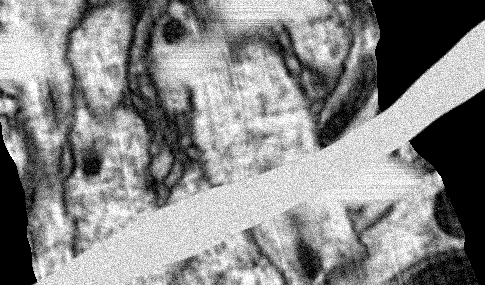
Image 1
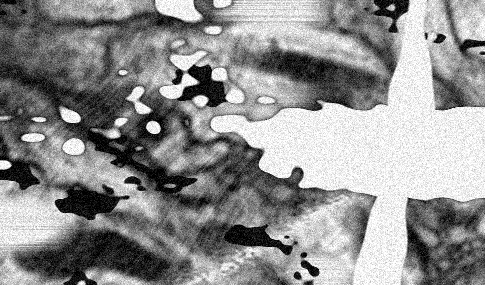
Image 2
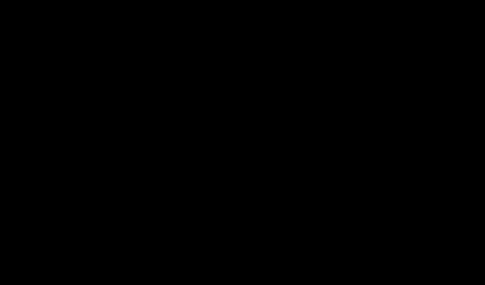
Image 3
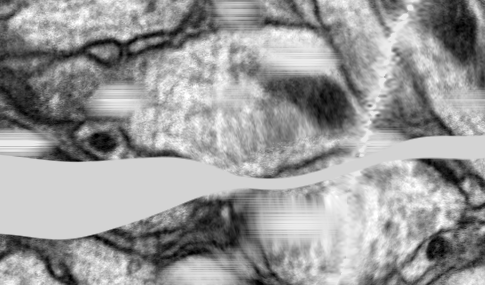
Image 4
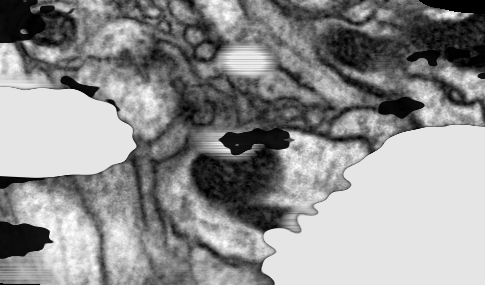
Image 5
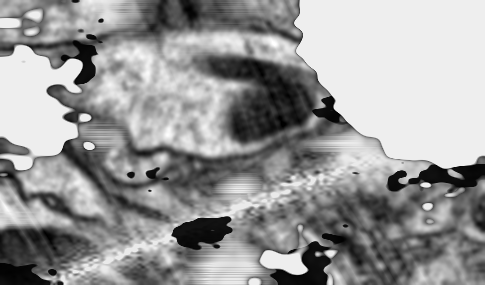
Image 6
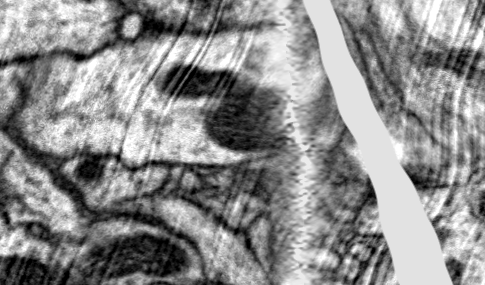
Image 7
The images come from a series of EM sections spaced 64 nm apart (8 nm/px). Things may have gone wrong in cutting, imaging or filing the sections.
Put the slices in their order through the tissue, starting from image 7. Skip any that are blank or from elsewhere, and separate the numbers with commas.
7, 5, 6, 2, 4, 1

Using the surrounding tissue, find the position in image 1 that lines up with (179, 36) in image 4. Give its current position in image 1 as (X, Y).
(296, 66)

